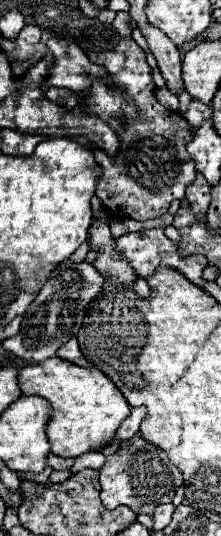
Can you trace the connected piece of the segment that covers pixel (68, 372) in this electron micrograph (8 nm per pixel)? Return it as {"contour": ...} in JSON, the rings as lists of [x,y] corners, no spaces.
{"contour":[[[59,356],[21,368],[19,386],[23,396],[41,396],[49,402],[53,412],[47,424],[47,438],[51,452],[63,458],[77,458],[89,452],[95,444],[109,444],[119,424],[131,412],[119,388],[101,370],[81,368]]]}

